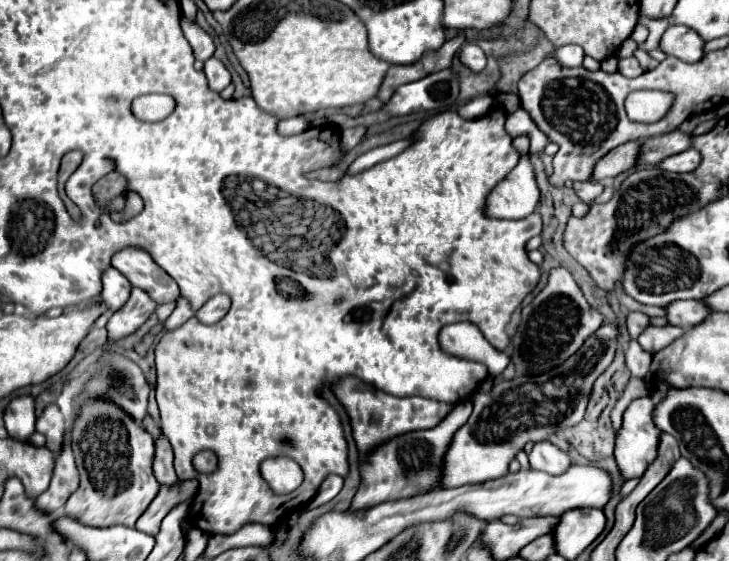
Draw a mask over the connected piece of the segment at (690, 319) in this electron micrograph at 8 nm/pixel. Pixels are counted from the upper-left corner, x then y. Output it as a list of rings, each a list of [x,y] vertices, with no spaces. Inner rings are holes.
[[[672,301],[672,305],[664,307],[664,311],[670,325],[688,329],[690,325],[696,325],[696,321],[704,321],[710,309],[704,301]]]

